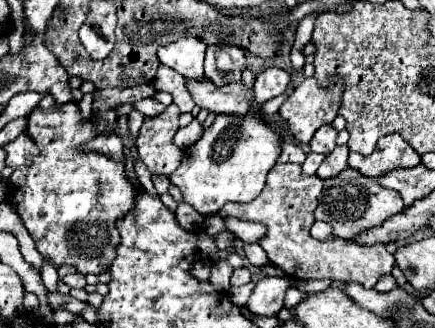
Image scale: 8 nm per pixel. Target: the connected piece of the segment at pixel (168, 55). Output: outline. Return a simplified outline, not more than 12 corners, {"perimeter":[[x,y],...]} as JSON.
{"perimeter":[[181,37],[157,51],[161,63],[203,79],[205,43]]}

